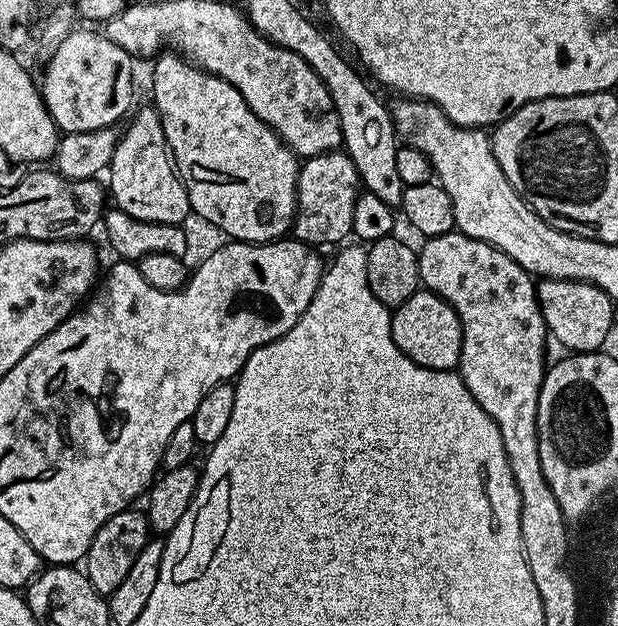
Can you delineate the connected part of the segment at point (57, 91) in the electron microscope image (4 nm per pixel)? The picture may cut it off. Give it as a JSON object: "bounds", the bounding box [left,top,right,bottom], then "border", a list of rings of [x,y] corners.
{"bounds":[39,30,135,133],"border":[[[74,30],[52,49],[50,56],[53,57],[45,68],[45,77],[40,77],[39,87],[47,110],[62,133],[112,128],[118,123],[116,120],[126,119],[133,100],[135,60],[123,46],[115,46],[100,31]]]}

